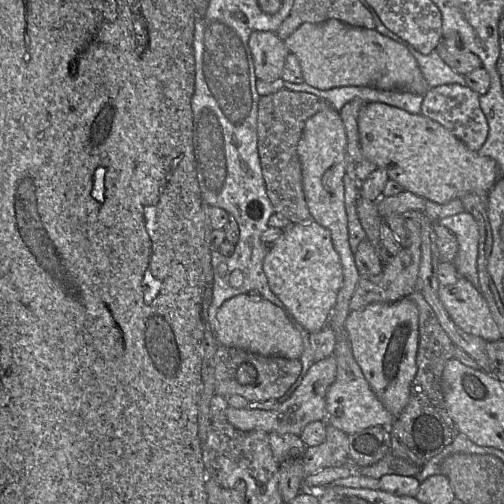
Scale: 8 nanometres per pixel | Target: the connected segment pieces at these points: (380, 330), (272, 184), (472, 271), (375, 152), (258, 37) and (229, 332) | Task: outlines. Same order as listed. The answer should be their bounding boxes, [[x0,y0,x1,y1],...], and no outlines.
[[345,297,418,418],[257,87,330,224],[438,211,480,291],[358,103,499,204],[248,31,290,82],[215,294,302,359]]

